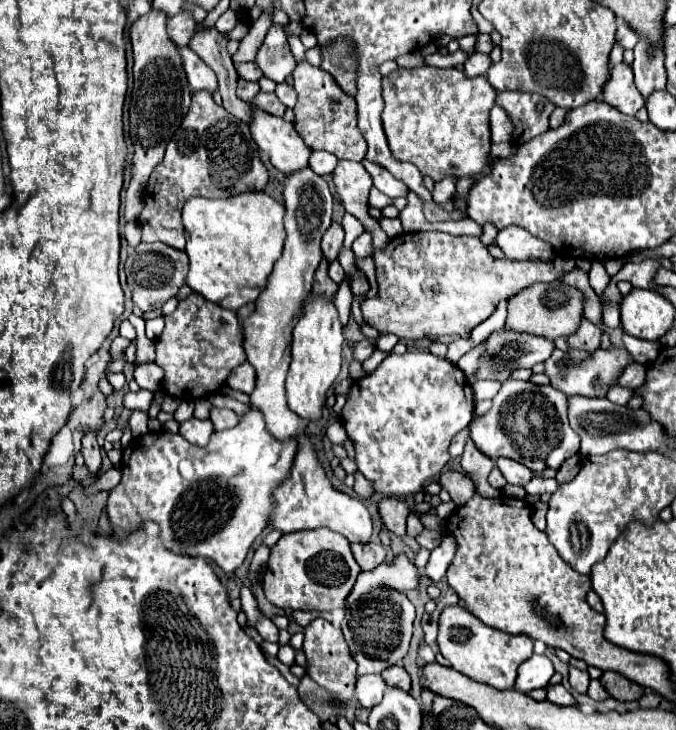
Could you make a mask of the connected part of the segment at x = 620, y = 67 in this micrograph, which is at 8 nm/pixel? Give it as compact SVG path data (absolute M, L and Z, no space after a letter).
M621 62L611 68L611 78L603 88L603 100L627 116L635 116L637 110L645 106L643 96L639 96L635 88L631 66Z

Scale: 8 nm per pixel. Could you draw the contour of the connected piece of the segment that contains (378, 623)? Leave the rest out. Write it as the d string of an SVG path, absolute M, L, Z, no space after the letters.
M375 588L357 600L343 618L343 636L357 662L357 676L381 674L385 668L399 664L409 650L411 630L415 620L415 606L403 592L389 588Z

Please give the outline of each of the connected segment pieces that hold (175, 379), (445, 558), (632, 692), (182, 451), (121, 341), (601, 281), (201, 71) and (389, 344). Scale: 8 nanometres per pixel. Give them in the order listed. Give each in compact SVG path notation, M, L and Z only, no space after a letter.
M199 294L181 300L173 314L165 316L165 330L155 340L155 364L163 368L163 392L177 400L195 400L217 392L229 372L245 362L243 334L237 314L211 304Z
M443 534L441 544L435 550L431 550L429 562L425 566L425 576L431 578L433 582L439 582L445 576L453 556L455 556L455 538Z
M603 672L599 682L605 686L609 696L619 702L631 702L631 700L641 698L641 694L643 694L643 688L639 684L627 680L625 676L621 676L617 672Z
M249 408L235 428L213 432L205 448L189 444L181 434L149 432L139 436L123 450L123 478L109 492L107 516L113 534L119 540L125 540L131 532L139 530L143 522L153 520L159 524L159 536L171 552L201 556L213 560L223 572L233 572L243 564L253 540L265 530L271 514L271 492L287 478L295 452L297 442L275 440L265 428L263 414L255 408Z
M117 336L117 338L113 340L113 344L111 344L110 347L112 360L115 360L115 358L119 358L119 356L124 353L125 348L127 348L129 344L131 344L131 342L129 342L127 338L123 338L123 336Z
M593 260L591 262L591 270L589 270L589 282L591 282L591 288L601 296L603 290L607 288L607 284L611 282L609 274L605 272L605 266L601 260Z
M189 46L179 48L179 56L183 60L183 68L185 68L189 86L193 90L207 88L209 92L215 92L215 88L217 88L215 72L211 72L211 68L207 64L203 64L203 60L199 60L199 56L195 56L195 52L191 52Z
M381 334L377 338L377 348L383 352L391 352L397 342L399 342L399 338L395 334Z

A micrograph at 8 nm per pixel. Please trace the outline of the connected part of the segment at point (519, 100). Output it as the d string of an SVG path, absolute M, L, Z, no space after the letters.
M521 90L497 92L495 104L503 106L511 118L511 124L515 128L511 134L511 144L515 148L549 130L549 116L555 108L545 96Z

